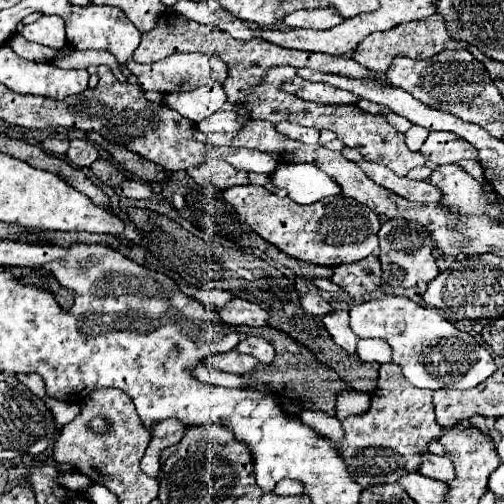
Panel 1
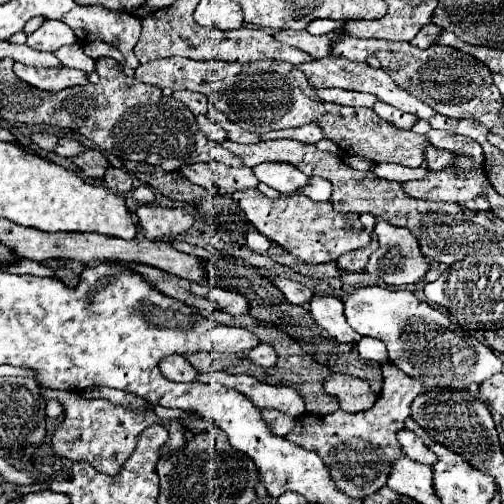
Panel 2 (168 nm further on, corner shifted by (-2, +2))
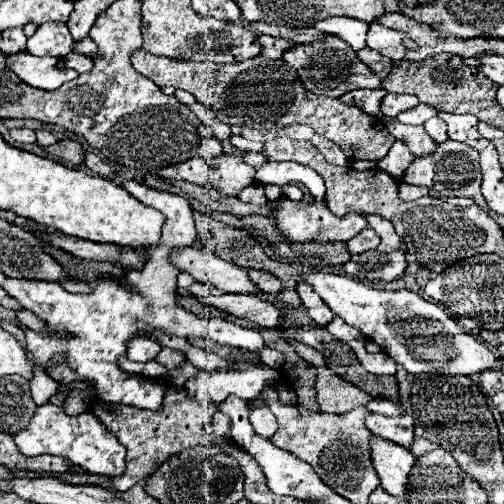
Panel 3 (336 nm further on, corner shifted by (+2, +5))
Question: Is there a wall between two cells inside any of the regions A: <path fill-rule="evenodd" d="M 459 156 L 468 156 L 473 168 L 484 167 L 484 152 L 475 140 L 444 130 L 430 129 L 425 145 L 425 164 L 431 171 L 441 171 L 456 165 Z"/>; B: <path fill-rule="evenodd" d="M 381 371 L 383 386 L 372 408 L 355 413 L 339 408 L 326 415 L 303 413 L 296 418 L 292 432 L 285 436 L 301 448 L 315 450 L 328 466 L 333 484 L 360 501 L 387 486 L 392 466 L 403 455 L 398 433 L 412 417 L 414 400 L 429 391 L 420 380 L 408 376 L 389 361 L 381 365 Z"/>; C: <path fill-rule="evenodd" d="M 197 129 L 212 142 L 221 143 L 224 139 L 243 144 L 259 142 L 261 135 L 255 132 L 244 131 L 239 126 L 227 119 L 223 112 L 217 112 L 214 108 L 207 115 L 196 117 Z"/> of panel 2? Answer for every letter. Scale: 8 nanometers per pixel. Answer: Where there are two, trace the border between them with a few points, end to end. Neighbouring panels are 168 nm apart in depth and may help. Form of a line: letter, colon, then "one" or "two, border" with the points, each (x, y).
A: two, border (427, 143), (439, 149), (452, 151), (456, 155)
B: one
C: two, border (206, 115), (209, 115), (222, 128), (227, 138)

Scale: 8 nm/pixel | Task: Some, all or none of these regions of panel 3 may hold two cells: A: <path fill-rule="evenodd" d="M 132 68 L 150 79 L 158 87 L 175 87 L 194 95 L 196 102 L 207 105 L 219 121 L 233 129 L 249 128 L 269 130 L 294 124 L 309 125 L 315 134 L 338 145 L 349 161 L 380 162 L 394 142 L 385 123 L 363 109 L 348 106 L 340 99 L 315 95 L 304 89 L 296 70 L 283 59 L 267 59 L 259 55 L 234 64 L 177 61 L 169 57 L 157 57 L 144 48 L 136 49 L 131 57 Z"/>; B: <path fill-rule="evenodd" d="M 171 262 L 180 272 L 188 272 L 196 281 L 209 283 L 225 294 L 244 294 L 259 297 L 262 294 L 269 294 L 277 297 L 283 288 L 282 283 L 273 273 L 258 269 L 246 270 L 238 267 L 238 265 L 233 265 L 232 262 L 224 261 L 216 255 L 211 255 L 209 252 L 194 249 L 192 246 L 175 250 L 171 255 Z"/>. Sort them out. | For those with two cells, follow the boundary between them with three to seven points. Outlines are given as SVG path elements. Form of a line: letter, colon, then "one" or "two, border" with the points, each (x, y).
A: one
B: two, border (248, 270), (247, 277), (263, 293)

